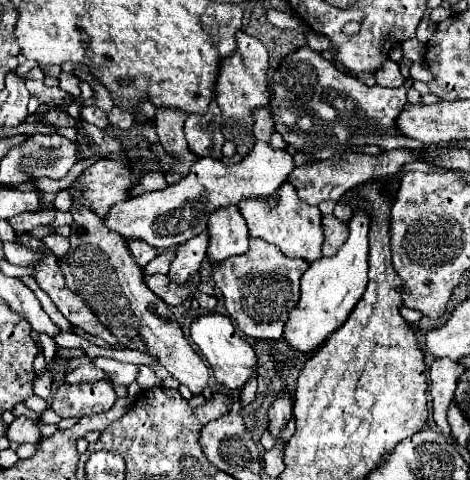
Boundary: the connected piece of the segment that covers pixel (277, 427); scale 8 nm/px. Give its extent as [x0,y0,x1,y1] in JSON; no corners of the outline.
[269,392,293,448]

